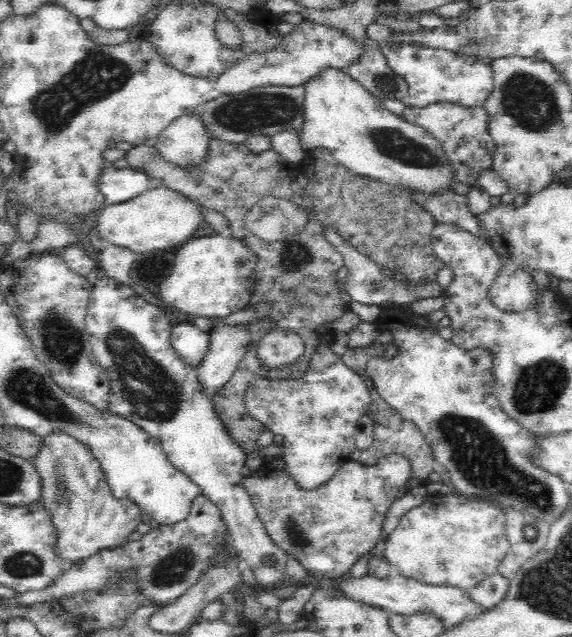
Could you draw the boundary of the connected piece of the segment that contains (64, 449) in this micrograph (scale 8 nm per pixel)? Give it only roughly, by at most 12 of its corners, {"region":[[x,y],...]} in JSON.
{"region":[[59,429],[31,461],[61,571],[129,543],[144,512]]}

